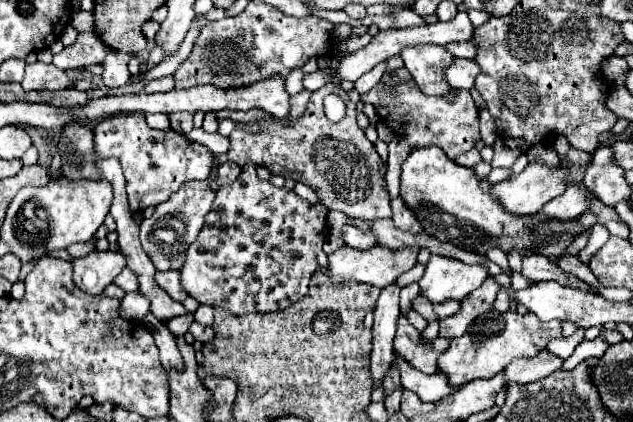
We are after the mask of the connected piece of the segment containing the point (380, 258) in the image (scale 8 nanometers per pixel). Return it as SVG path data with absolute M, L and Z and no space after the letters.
M344 245L330 255L330 263L326 267L326 277L330 277L330 281L336 285L344 285L346 281L358 281L358 283L366 283L366 285L374 285L374 287L382 289L382 287L390 285L394 279L398 279L404 271L412 269L416 265L416 255L418 255L418 249L390 251L386 247L376 245L372 249L358 251L358 249Z

